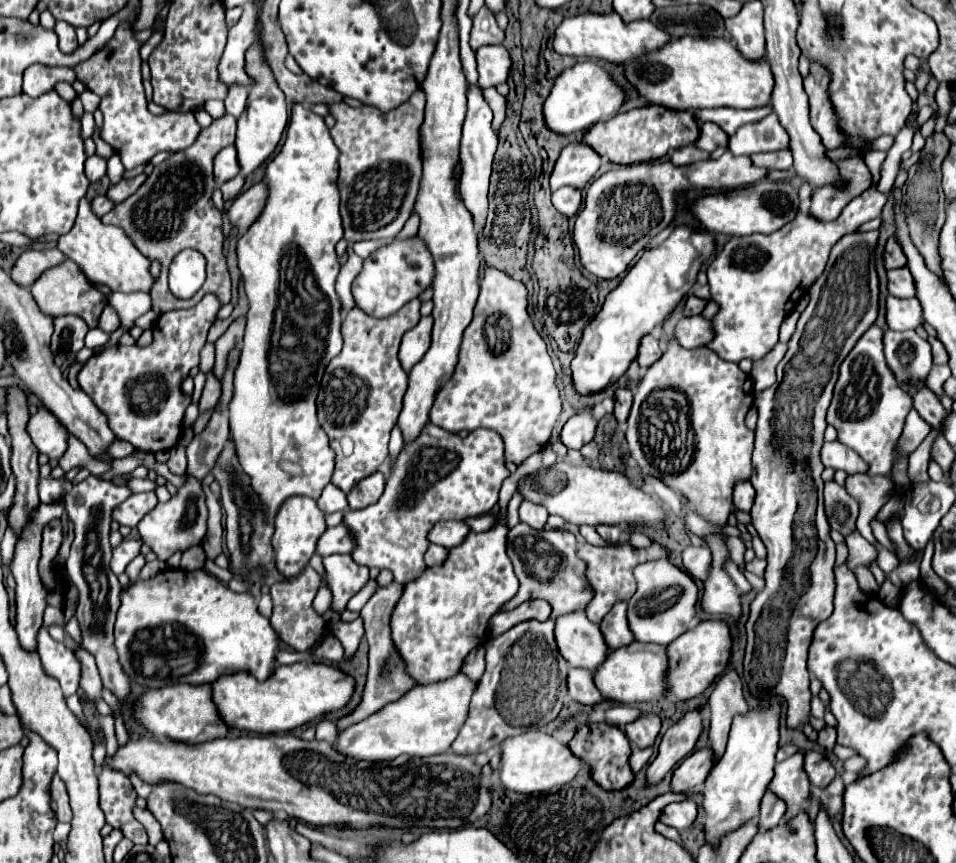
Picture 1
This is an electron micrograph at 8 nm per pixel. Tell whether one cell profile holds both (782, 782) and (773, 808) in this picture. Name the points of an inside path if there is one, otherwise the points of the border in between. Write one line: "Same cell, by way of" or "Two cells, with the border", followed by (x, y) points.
Two cells, with the border (767, 791), (770, 791), (771, 795), (776, 796), (777, 799), (780, 799), (783, 803), (785, 803), (785, 814), (781, 823)

